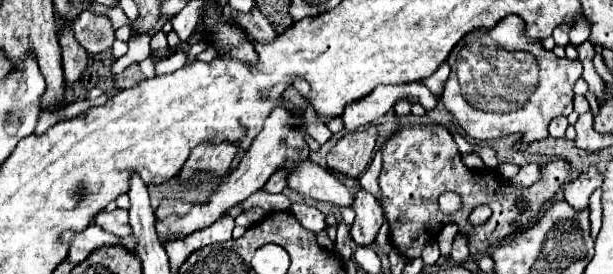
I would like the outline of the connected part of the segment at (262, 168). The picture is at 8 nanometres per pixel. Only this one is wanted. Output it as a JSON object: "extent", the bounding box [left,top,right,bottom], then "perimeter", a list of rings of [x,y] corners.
{"extent":[158,108,308,240],"perimeter":[[[274,108],[274,112],[270,112],[268,120],[264,122],[262,132],[254,138],[252,146],[246,150],[240,166],[228,176],[226,182],[220,184],[220,188],[216,190],[216,194],[202,206],[194,206],[186,216],[178,218],[178,216],[170,216],[162,222],[158,222],[158,234],[160,240],[164,240],[166,236],[174,238],[174,240],[182,240],[184,236],[198,232],[210,224],[214,224],[224,212],[228,212],[234,204],[246,200],[250,194],[258,192],[258,188],[262,188],[266,184],[266,180],[282,168],[282,164],[286,160],[306,160],[308,158],[308,144],[306,144],[306,130],[302,128],[302,132],[298,132],[298,128],[290,128],[290,112],[286,112],[286,108]]]}

